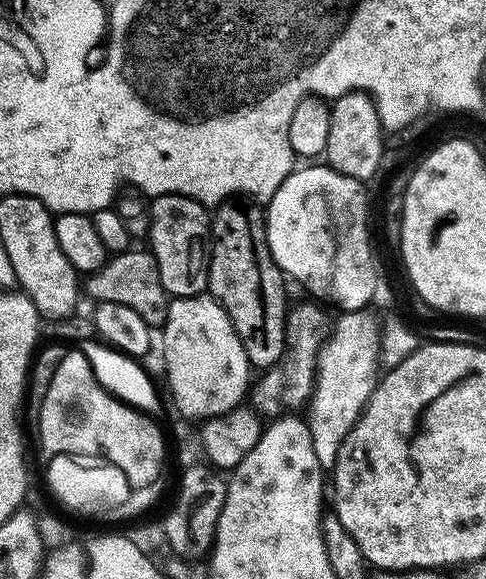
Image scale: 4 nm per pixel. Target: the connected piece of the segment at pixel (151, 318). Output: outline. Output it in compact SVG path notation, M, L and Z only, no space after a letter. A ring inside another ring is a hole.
M148 249L136 251L118 251L112 257L106 258L105 263L84 280L83 291L97 303L115 301L115 305L127 305L147 321L150 329L164 328L167 321L167 309L171 296L163 289L163 277L159 277L159 265L153 252Z

